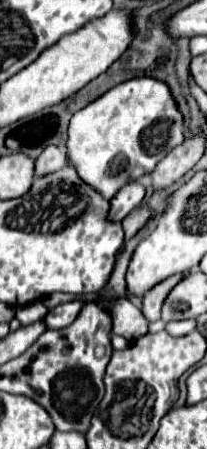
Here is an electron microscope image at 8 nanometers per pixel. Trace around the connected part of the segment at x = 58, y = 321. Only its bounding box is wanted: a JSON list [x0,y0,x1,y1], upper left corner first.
[45,300,85,328]

